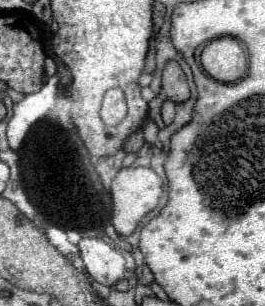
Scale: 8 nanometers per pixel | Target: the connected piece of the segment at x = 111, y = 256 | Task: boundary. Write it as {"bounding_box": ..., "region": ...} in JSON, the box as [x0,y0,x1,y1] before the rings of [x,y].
{"bounding_box":[78,237,124,287],"region":[[[84,237],[78,243],[78,249],[84,267],[94,281],[112,287],[116,281],[124,279],[124,257],[116,247],[104,243],[98,237]]]}

